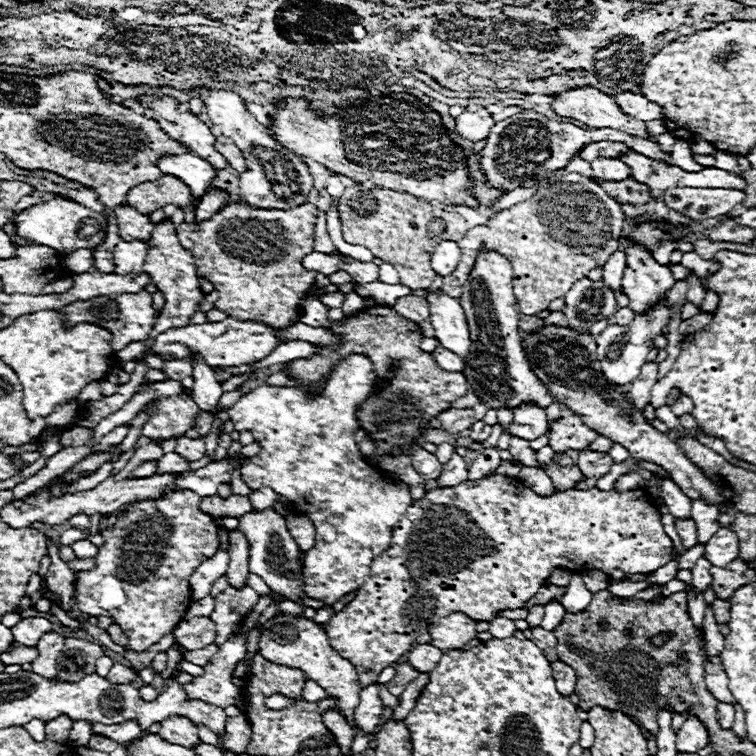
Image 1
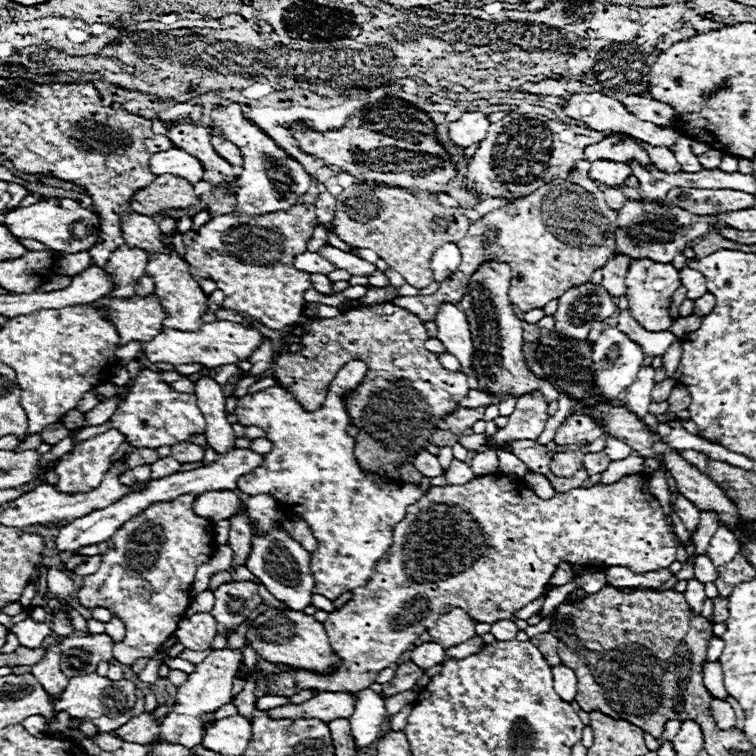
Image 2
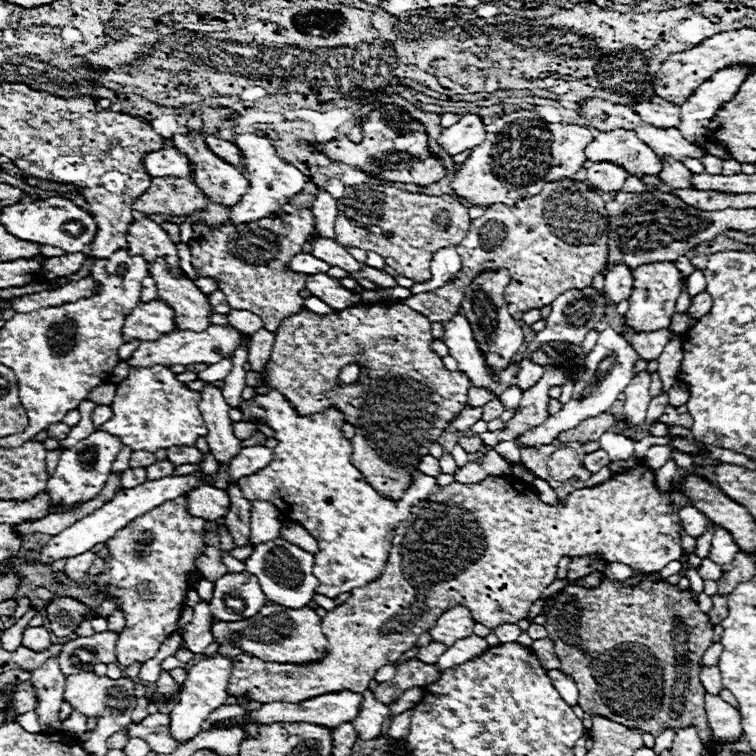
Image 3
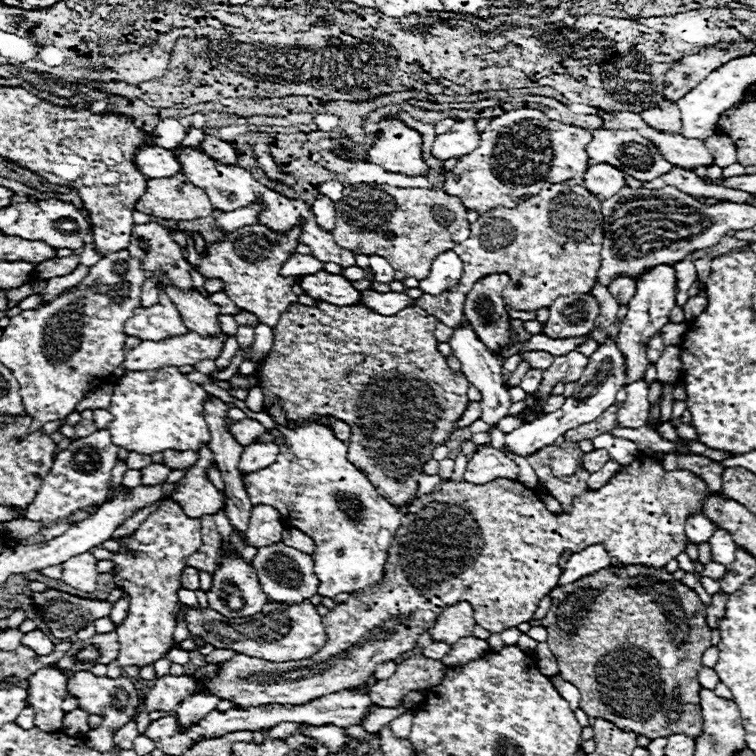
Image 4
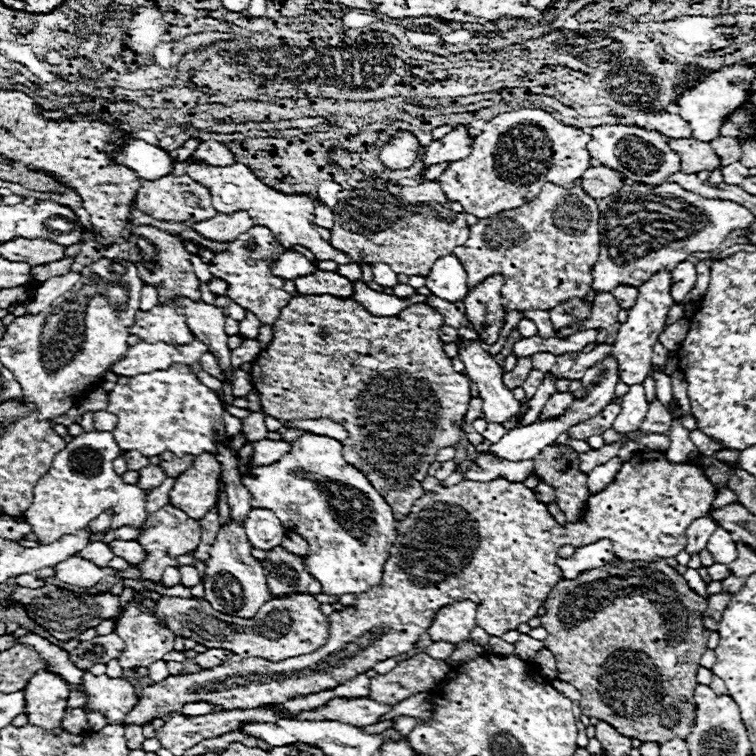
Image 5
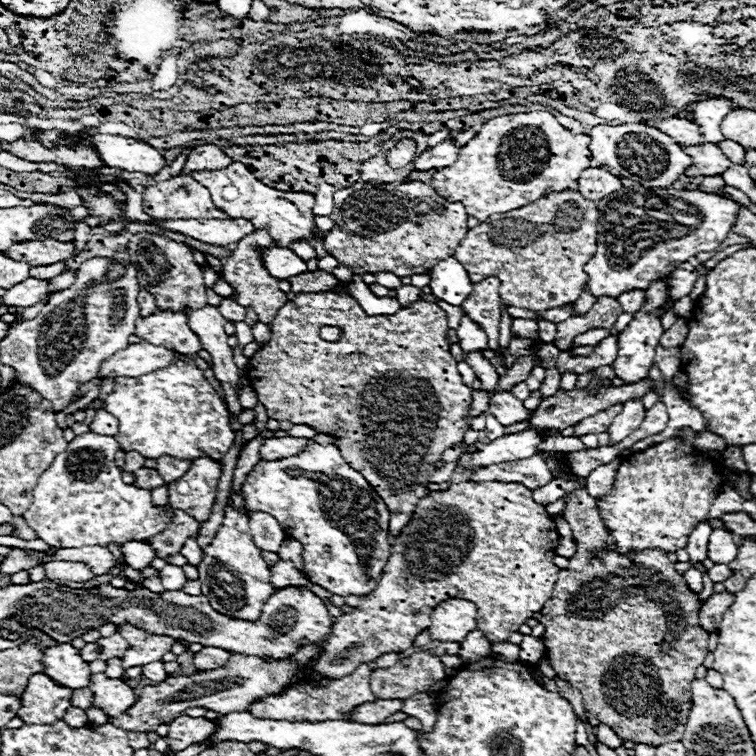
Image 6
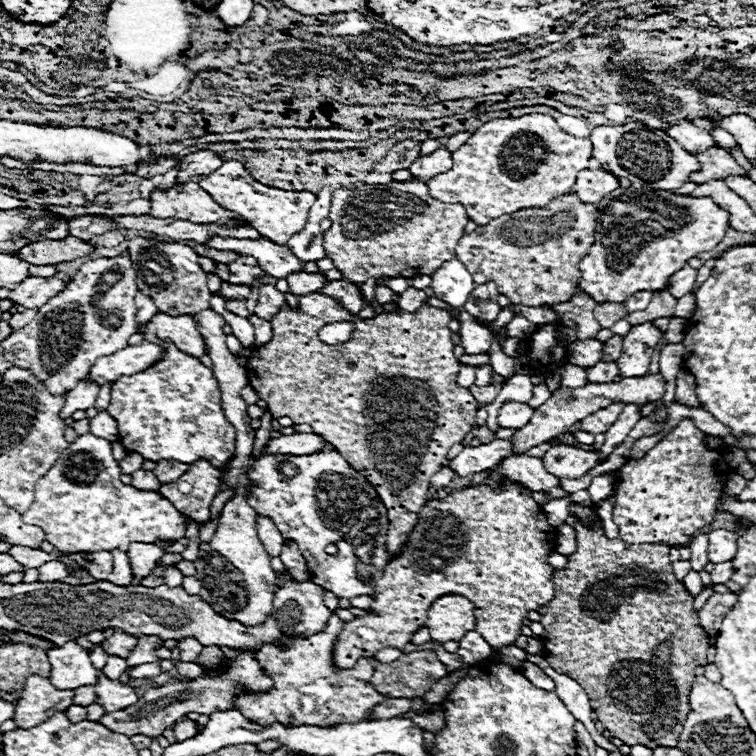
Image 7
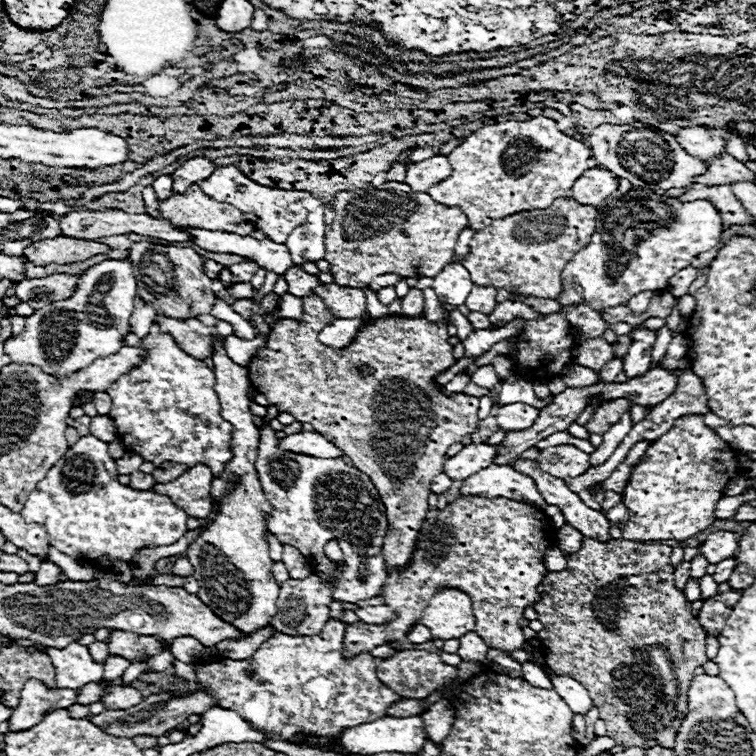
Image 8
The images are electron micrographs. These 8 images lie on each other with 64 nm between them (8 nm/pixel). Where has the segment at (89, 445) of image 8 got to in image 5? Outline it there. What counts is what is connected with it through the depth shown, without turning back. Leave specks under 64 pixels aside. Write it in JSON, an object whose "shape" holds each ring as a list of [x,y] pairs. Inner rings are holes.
{"shape":[[[98,430],[76,436],[60,454],[56,454],[48,474],[44,474],[44,478],[40,478],[36,484],[32,506],[24,512],[26,522],[32,526],[42,544],[54,542],[64,534],[72,534],[72,530],[84,528],[92,518],[108,508],[116,510],[116,522],[112,522],[112,530],[124,524],[134,524],[138,528],[144,526],[148,518],[144,510],[146,494],[138,486],[124,484],[122,478],[116,476],[112,462],[118,454],[120,448],[116,446],[112,434]]]}

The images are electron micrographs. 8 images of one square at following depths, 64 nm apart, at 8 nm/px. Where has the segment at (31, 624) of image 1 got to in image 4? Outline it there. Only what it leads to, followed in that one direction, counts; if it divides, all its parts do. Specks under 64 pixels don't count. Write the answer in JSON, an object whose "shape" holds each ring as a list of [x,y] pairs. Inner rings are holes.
{"shape":[[[42,630],[26,632],[22,638],[22,644],[36,650],[36,654],[50,654],[54,650],[54,644],[50,642],[50,638]]]}

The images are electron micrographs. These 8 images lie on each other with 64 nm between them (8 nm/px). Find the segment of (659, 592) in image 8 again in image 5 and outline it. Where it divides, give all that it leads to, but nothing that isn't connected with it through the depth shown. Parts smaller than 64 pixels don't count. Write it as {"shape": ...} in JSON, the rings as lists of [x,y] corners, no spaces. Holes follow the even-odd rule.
{"shape":[[[546,446],[536,458],[534,458],[534,468],[540,474],[540,480],[544,484],[550,484],[556,488],[556,504],[560,510],[566,514],[568,520],[576,520],[586,498],[588,498],[588,488],[586,488],[586,474],[580,472],[576,460],[572,462],[572,468],[568,472],[556,472],[552,468],[552,460],[556,458],[558,452],[564,452],[566,448],[560,446]],[[616,560],[616,562],[608,562],[602,568],[582,572],[574,580],[560,580],[556,584],[556,590],[552,590],[552,594],[546,600],[546,614],[540,618],[542,628],[546,628],[546,632],[548,632],[544,646],[556,658],[558,678],[580,690],[580,694],[582,694],[580,708],[586,716],[604,720],[604,722],[616,726],[616,730],[620,734],[628,734],[628,738],[636,738],[642,742],[666,742],[668,738],[676,738],[676,736],[686,738],[690,734],[690,730],[694,728],[694,720],[696,720],[696,702],[694,702],[694,690],[698,684],[696,670],[700,668],[700,656],[704,654],[704,650],[708,650],[706,642],[708,642],[710,630],[704,628],[704,624],[702,624],[702,612],[706,610],[706,606],[708,606],[706,600],[702,596],[698,596],[694,590],[690,590],[686,580],[674,568],[670,568],[666,562],[620,562],[620,560]]]}

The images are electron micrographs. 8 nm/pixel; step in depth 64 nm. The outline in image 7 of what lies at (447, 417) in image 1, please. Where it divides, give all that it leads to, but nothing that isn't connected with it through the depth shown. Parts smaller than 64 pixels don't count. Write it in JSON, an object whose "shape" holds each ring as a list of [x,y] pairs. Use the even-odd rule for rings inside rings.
{"shape":[[[472,384],[468,390],[476,398],[478,406],[486,406],[486,404],[492,404],[496,400],[496,396],[500,394],[502,388],[498,388],[498,384],[490,384],[490,386],[474,386]]]}

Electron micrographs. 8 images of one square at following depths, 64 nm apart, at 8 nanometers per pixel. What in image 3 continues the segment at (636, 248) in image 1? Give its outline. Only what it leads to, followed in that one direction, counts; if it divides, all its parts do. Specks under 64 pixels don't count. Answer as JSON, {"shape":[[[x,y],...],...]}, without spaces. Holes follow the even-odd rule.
{"shape":[[[642,264],[632,270],[632,294],[628,298],[630,310],[626,312],[626,320],[638,332],[654,332],[670,326],[676,298],[682,290],[682,276],[678,268],[666,268],[666,264]]]}

